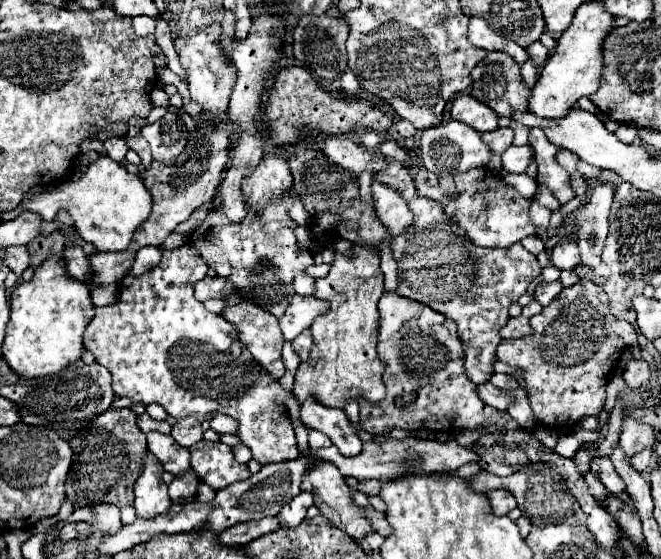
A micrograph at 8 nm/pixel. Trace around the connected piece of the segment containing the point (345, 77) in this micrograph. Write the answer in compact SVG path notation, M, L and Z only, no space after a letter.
M346 70L346 72L342 74L342 88L344 88L348 94L352 94L352 96L360 94L360 84L358 84L356 76L350 74L350 70Z

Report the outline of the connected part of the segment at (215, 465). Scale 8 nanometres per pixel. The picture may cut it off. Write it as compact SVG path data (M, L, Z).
M200 440L194 446L190 446L190 454L192 454L192 460L190 460L192 468L196 470L200 480L212 486L214 490L220 490L230 486L232 482L250 478L248 466L240 464L234 458L232 448L222 442Z

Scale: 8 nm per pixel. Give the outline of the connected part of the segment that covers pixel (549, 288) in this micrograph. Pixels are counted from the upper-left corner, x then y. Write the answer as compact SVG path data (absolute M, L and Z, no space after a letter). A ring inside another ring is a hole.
M558 280L556 282L550 282L550 284L538 284L534 296L536 296L536 300L542 306L546 306L546 304L550 304L560 294L560 290L562 290L562 284Z

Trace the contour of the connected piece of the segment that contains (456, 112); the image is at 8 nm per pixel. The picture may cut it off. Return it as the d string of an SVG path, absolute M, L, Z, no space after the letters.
M468 94L458 96L452 102L450 116L452 116L452 120L458 120L462 124L472 126L480 134L482 132L492 132L492 130L498 128L498 116L496 116L496 112L492 108L488 108L486 104L478 102L476 98L468 96Z

